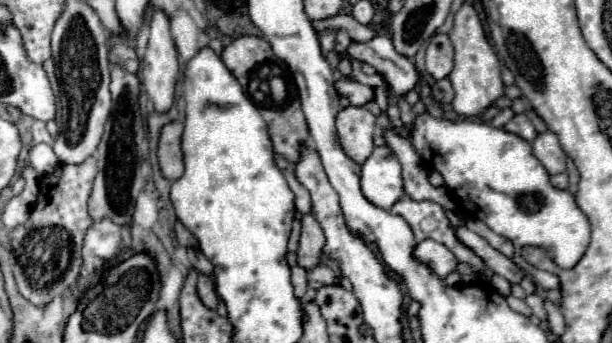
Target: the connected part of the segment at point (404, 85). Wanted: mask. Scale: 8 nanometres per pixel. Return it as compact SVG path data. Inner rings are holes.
M378 35L366 43L350 41L344 57L350 61L368 63L378 73L384 73L390 87L398 95L406 95L408 91L412 91L420 79L414 63L410 59L398 55L392 41L386 35Z

